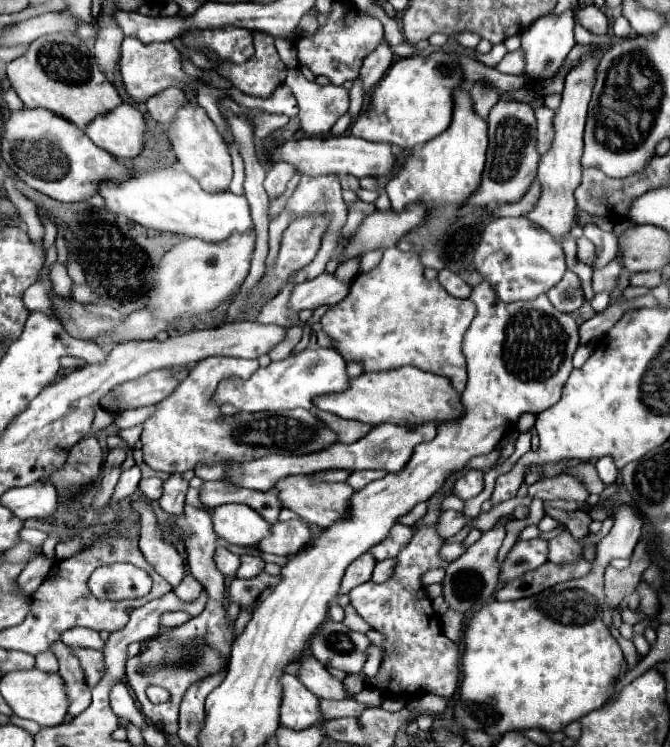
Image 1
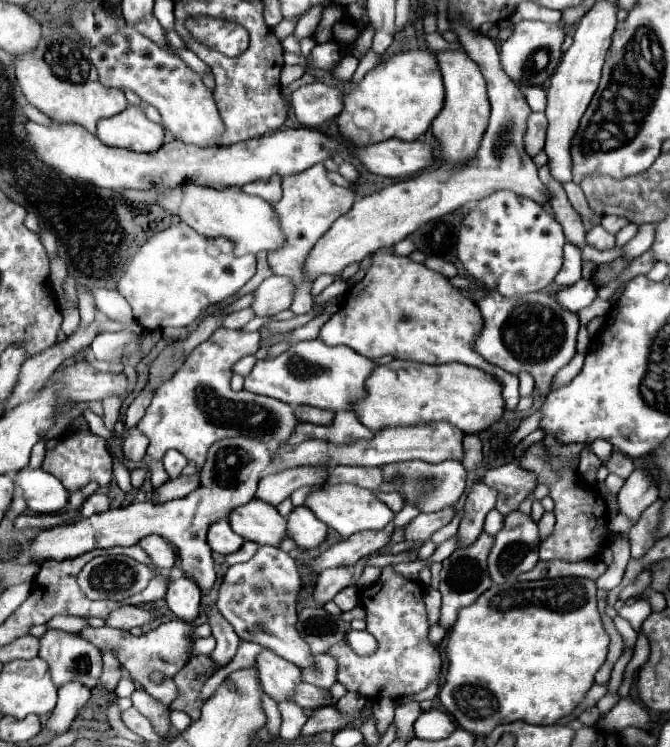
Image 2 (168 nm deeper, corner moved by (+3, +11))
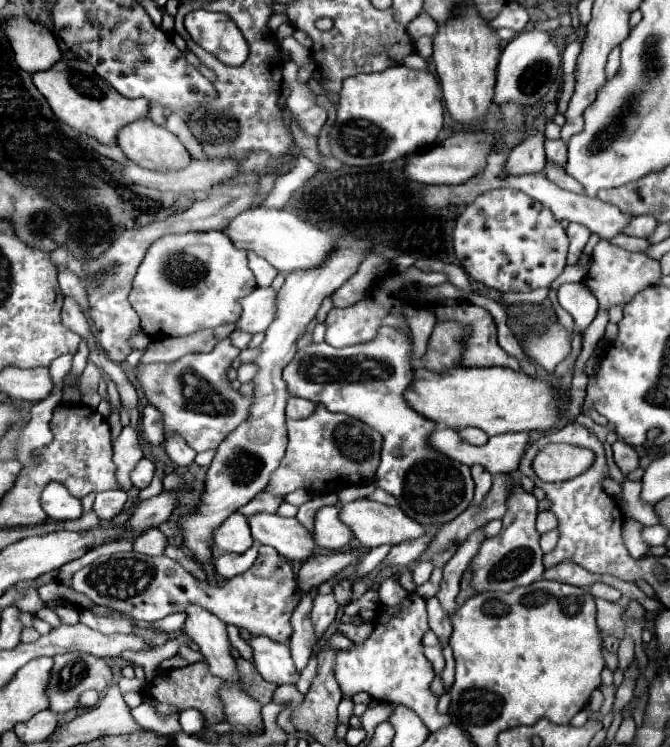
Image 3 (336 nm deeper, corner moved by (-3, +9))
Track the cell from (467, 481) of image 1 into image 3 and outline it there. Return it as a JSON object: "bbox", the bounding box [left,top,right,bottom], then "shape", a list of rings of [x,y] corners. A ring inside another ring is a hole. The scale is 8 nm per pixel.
{"bbox":[456,426,488,446],"shape":[[[468,426],[468,428],[458,428],[456,432],[458,432],[466,442],[476,444],[476,446],[480,446],[480,444],[488,442],[488,436],[486,436],[480,428],[472,428],[472,426]]]}

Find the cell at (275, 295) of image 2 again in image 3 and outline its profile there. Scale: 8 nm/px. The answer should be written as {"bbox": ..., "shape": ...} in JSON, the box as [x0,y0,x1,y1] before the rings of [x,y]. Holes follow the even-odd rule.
{"bbox":[236,288,276,334],"shape":[[[256,288],[252,294],[240,300],[242,314],[236,322],[238,330],[246,330],[250,334],[264,332],[274,318],[274,300],[276,292],[268,288]]]}

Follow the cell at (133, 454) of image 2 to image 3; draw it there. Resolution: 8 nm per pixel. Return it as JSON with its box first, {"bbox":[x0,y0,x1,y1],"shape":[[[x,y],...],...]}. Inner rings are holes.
{"bbox":[142,404,164,446],"shape":[[[150,404],[144,408],[144,414],[142,414],[142,436],[148,446],[162,444],[162,440],[164,440],[162,412]]]}

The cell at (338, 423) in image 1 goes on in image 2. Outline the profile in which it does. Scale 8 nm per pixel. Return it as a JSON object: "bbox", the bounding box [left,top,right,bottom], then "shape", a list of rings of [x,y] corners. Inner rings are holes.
{"bbox":[296,406,334,426],"shape":[[[296,406],[296,412],[298,412],[298,416],[302,416],[302,422],[310,422],[310,424],[328,426],[334,420],[332,410],[324,410],[324,408],[316,408],[316,406]]]}

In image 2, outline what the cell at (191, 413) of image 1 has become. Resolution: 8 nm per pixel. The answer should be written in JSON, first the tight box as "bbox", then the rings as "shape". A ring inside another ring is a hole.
{"bbox":[138,328,300,468],"shape":[[[218,328],[206,342],[196,346],[176,376],[154,392],[144,418],[138,422],[138,430],[150,440],[146,452],[154,460],[162,460],[162,456],[174,448],[192,460],[198,468],[202,468],[208,456],[208,448],[222,438],[248,436],[264,444],[286,442],[300,424],[300,418],[294,414],[294,406],[268,396],[250,394],[246,390],[230,390],[233,364],[252,354],[250,350],[258,348],[258,332],[230,328]]]}

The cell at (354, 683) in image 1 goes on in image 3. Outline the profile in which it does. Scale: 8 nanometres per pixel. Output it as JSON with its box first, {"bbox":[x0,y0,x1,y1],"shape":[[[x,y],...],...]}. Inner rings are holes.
{"bbox":[338,698,352,724],"shape":[[[344,698],[340,702],[340,706],[338,706],[338,722],[340,724],[348,724],[350,716],[352,716],[352,700],[350,698]]]}

